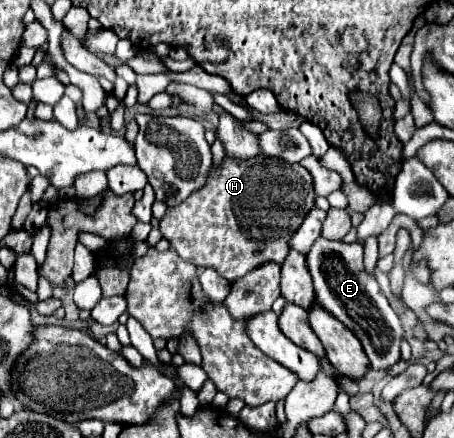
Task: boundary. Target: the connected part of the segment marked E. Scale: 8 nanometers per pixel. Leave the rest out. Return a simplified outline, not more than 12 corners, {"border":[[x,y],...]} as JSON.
{"border":[[316,238],[318,302],[360,340],[372,370],[400,360],[402,326],[364,244]]}

